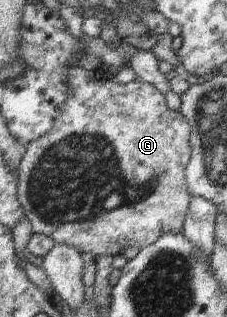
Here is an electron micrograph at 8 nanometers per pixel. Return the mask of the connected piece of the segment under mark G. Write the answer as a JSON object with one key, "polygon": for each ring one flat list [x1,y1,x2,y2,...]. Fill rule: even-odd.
{"polygon":[[73,66,68,77,70,92,68,104,62,112,62,116,56,120,54,128,40,140,32,142,26,147,26,152,20,164,19,174,19,199,23,205,26,218,32,223,32,228,38,234,50,236,57,243,69,244,78,248,83,253,95,254,96,256,114,256,115,254,124,254,128,248,146,248,154,244,164,234,181,232,184,223,184,216,188,211,188,204,191,197,188,193,184,175,186,174,187,163,191,158,191,125,184,120,178,110,168,110,156,85,144,82,140,78,135,78,129,83,117,83,114,78,106,74,103,68,94,71,86,70,82,67]]}

